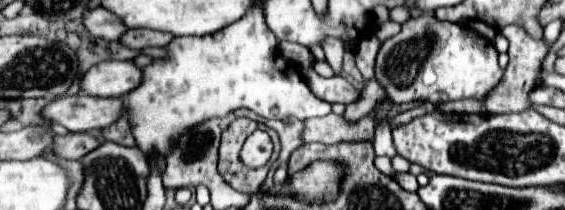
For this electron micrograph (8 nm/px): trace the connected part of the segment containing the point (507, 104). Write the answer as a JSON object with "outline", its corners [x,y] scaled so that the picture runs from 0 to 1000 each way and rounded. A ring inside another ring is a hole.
{"outline":[[[899,119],[885,148],[899,195],[903,195],[903,300],[892,338],[888,386],[871,424],[871,443],[857,471],[860,481],[860,519],[864,538],[906,538],[906,529],[927,529],[938,510],[938,471],[935,443],[945,424],[945,386],[949,357],[959,319],[959,290],[970,252],[970,224],[963,214],[959,186],[942,186],[931,138],[924,119]]]}

